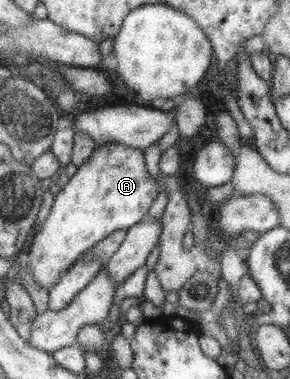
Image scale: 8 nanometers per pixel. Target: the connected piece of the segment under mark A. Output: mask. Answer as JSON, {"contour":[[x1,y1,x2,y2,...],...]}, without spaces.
{"contour":[[113,142,97,144,93,147,87,160,76,168,74,175,68,178,65,185,53,197,50,211,33,238,27,252,28,260,24,261,29,264,33,278,39,285,49,289,58,282,60,276,68,270,69,266,72,266,79,256,94,244,115,230,128,229,145,218,157,193,156,180,147,173,143,152,140,149,123,146,123,144,113,144]]}

